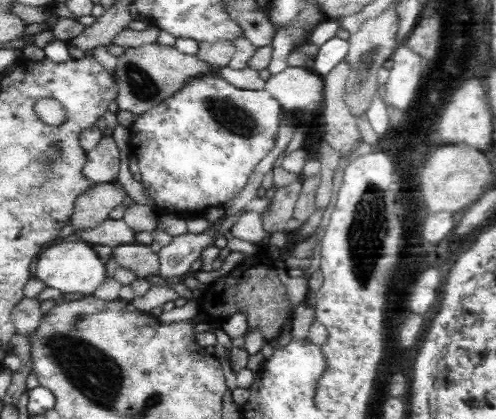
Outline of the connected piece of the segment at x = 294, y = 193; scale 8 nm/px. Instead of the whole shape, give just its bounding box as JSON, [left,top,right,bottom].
[261,179,302,233]

